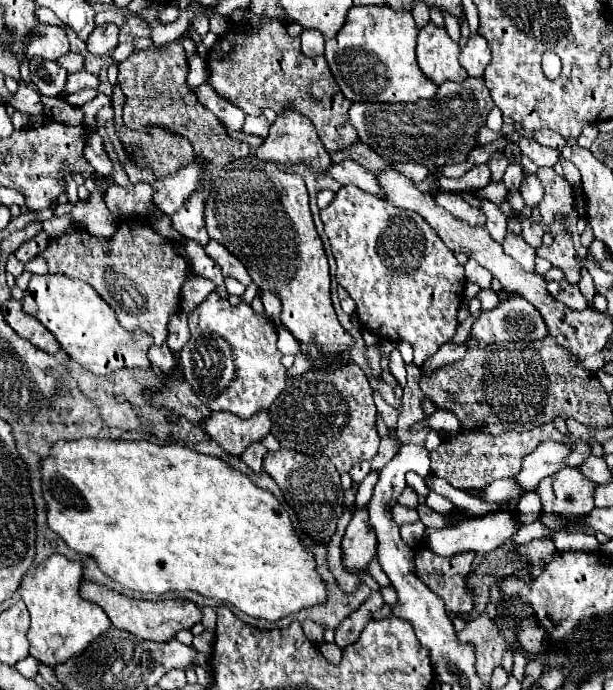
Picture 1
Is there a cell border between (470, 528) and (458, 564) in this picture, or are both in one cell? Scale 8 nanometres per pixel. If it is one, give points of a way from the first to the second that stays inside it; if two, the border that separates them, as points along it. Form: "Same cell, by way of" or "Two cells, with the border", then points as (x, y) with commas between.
Two cells, with the border (421, 545), (424, 545), (426, 550), (432, 551), (432, 554), (440, 555), (444, 558), (451, 558), (453, 555), (467, 554), (468, 552), (475, 554)

